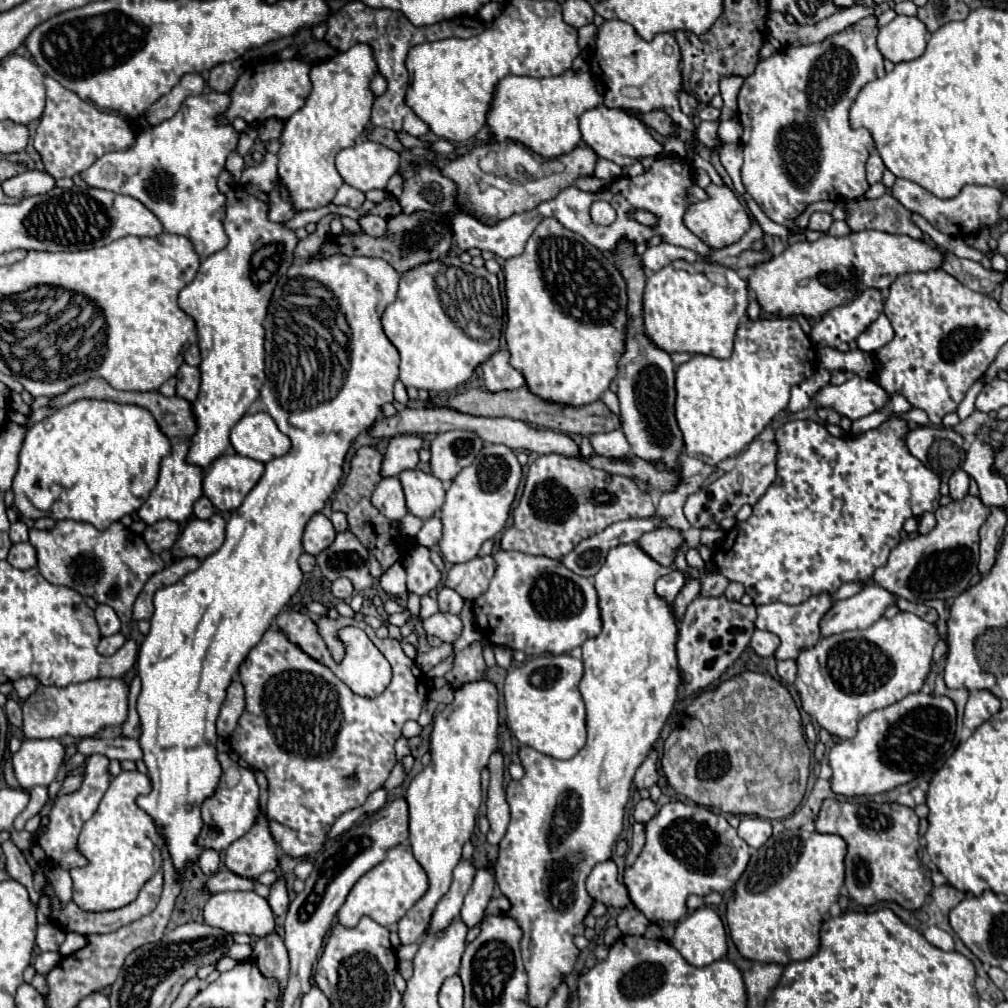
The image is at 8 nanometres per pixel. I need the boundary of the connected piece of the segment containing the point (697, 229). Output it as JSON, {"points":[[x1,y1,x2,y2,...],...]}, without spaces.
{"points":[[710,185,706,191,708,191,706,201,696,201,688,207,688,211,684,215,684,225,712,249,722,249,722,247,728,247,732,243,740,241,742,235,752,227,752,221,746,213,744,205,738,201,738,197,728,187]]}

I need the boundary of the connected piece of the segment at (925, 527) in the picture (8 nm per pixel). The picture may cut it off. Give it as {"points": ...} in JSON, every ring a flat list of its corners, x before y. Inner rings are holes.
{"points":[[924,513,918,517,918,533,928,533,928,531,932,531,934,525,936,525,934,513]]}

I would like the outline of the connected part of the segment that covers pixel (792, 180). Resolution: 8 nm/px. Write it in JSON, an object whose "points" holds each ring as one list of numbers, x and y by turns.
{"points":[[870,15,820,43,780,49,772,57,762,59,740,89,738,111,744,129,740,139,744,151,742,183,760,209,792,233,800,231,792,227,792,219,804,211,806,205,820,199,856,199,868,189,864,165,874,141,868,131,850,129,848,111,858,91,878,77,878,69,882,69,880,75,884,75,884,57,876,45,878,31,878,19]]}

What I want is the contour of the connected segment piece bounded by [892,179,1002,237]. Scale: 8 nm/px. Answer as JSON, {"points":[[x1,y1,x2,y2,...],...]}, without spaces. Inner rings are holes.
{"points":[[896,179,894,187,892,187,892,195,912,213,922,215,928,223,932,223,938,231,954,235,954,237,968,237,972,233,976,233,982,225,996,225,1000,221,998,217,998,209,1000,209,1000,201,1002,201,1002,191,996,187,980,187,980,185,968,185,960,191,960,195,952,197,952,199,940,199,936,195,932,195,930,191,926,191,924,187,908,181,908,179]]}

